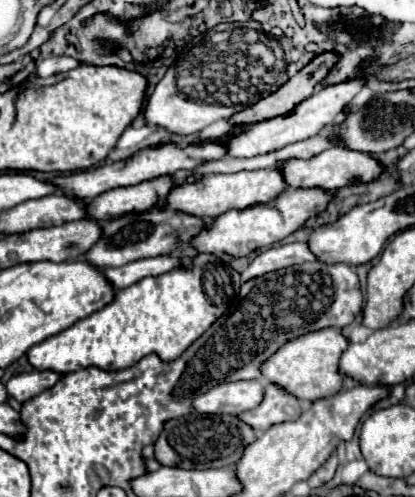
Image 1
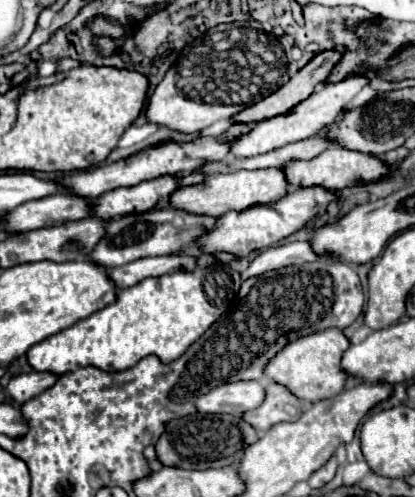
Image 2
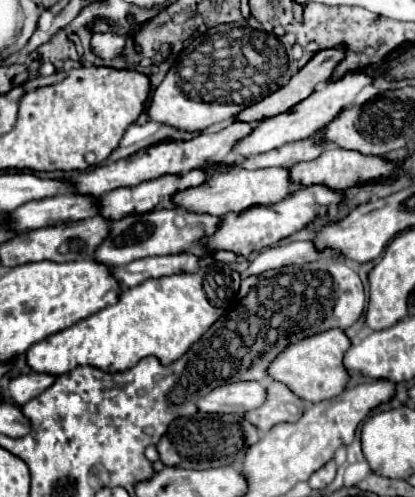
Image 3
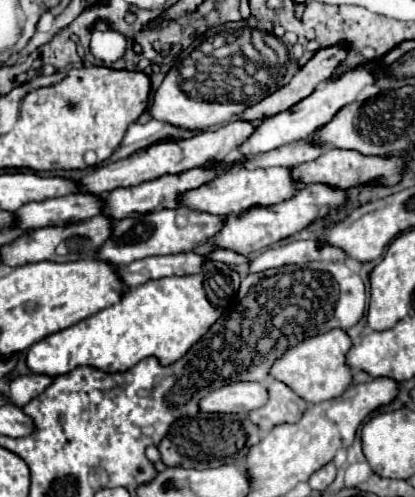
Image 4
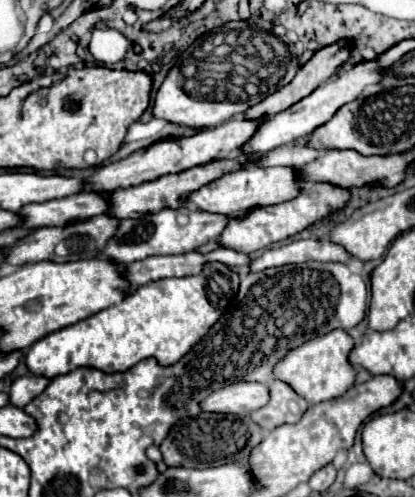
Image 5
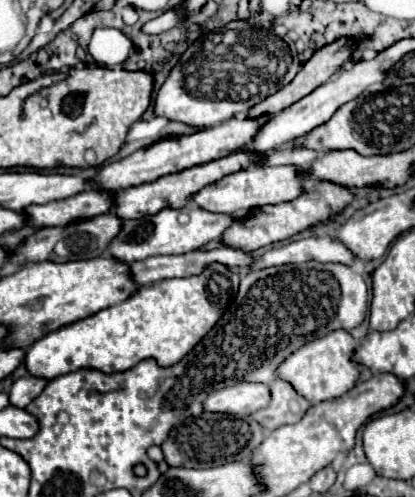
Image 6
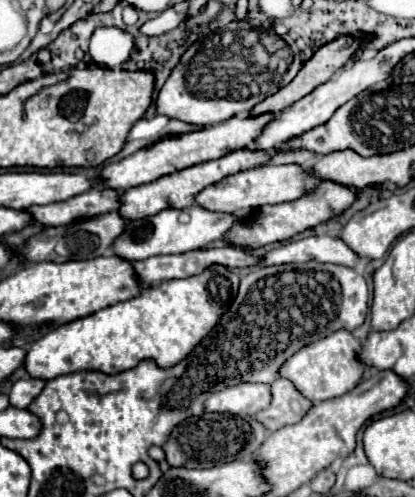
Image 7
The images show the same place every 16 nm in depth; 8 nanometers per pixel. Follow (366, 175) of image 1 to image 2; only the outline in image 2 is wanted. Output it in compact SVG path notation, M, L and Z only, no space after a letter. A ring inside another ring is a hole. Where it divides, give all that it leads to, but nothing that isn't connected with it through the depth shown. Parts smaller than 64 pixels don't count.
M334 146L324 150L320 156L312 158L312 160L292 160L284 166L286 172L286 180L290 186L322 186L326 190L340 190L346 186L354 186L354 184L362 184L362 182L374 182L378 180L382 174L388 172L388 168L374 156L362 154L362 152L354 152L354 150L346 150L342 146Z

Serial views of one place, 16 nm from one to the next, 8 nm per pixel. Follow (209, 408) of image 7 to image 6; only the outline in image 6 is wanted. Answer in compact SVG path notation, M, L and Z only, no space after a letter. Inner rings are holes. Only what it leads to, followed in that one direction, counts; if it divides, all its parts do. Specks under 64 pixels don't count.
M240 382L220 392L212 392L202 404L204 412L224 412L236 416L250 416L252 412L264 408L270 400L270 388L266 384Z

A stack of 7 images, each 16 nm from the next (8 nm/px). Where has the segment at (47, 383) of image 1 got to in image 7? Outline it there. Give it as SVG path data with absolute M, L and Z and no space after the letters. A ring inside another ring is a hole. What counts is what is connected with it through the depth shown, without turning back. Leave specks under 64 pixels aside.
M20 378L10 390L10 406L26 408L44 388L46 380L40 378Z

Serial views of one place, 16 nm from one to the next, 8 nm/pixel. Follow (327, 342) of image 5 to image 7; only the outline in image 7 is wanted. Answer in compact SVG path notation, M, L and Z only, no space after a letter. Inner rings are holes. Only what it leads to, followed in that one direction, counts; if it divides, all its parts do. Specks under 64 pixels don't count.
M336 330L326 338L310 342L304 348L300 348L296 354L292 354L280 366L278 376L290 380L294 388L312 404L338 398L344 392L348 392L348 388L354 388L360 382L364 368L360 368L360 364L352 360L352 352L356 352L356 348L360 348L360 342L348 330Z

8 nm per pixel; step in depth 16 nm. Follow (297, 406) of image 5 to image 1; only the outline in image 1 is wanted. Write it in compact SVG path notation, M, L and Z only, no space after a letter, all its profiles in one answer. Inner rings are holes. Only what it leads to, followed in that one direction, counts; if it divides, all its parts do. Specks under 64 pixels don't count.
M268 384L264 388L262 402L256 408L238 414L238 418L248 426L252 426L256 432L264 432L274 424L298 420L300 412L302 412L302 402L298 398L288 396L274 384Z

